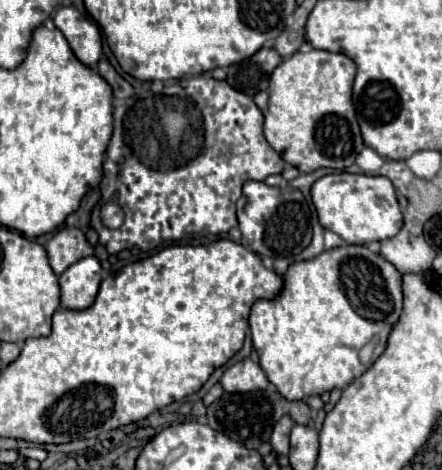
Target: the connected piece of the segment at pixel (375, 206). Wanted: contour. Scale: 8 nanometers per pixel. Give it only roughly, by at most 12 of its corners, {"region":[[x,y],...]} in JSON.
{"region":[[325,175],[319,223],[351,245],[403,225],[387,177]]}

